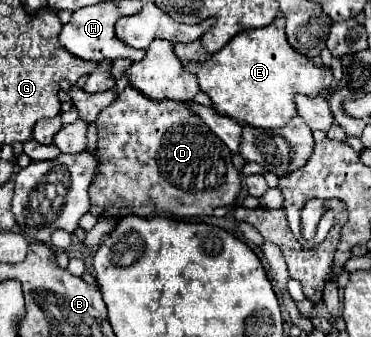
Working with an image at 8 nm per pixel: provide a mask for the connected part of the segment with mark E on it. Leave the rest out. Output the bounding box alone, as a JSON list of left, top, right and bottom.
[188,16,332,128]

